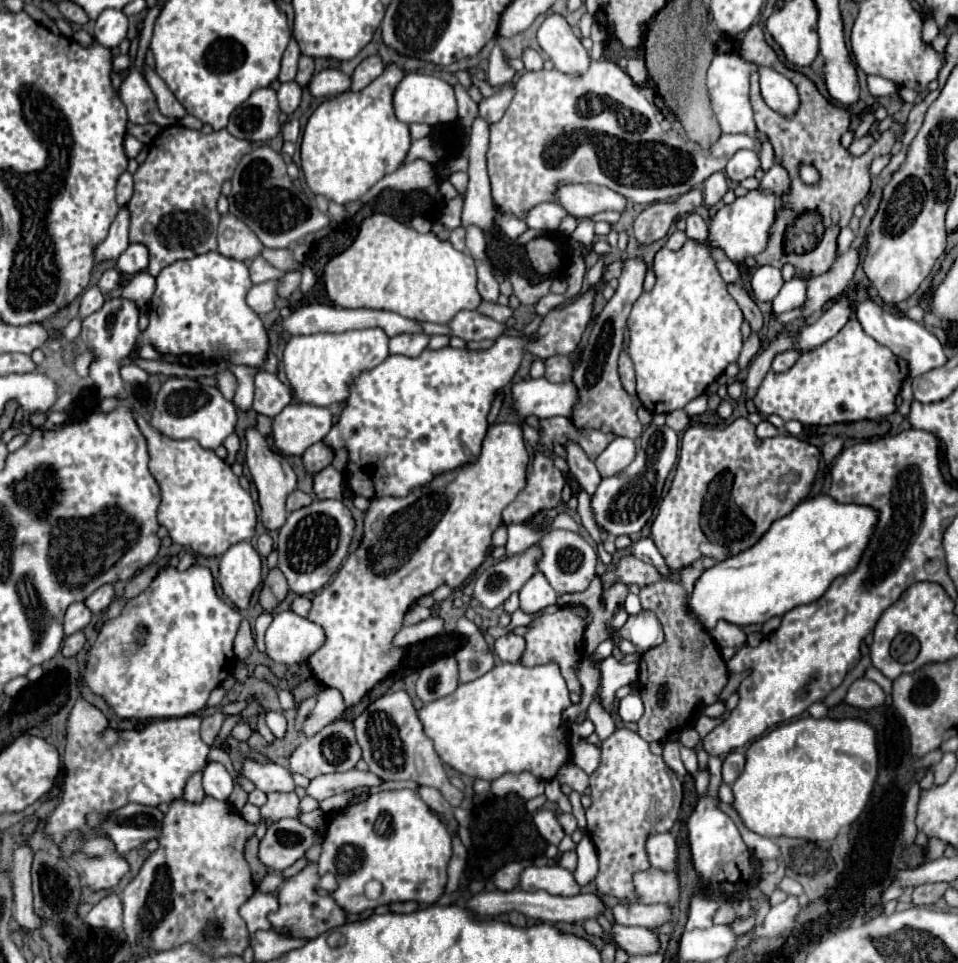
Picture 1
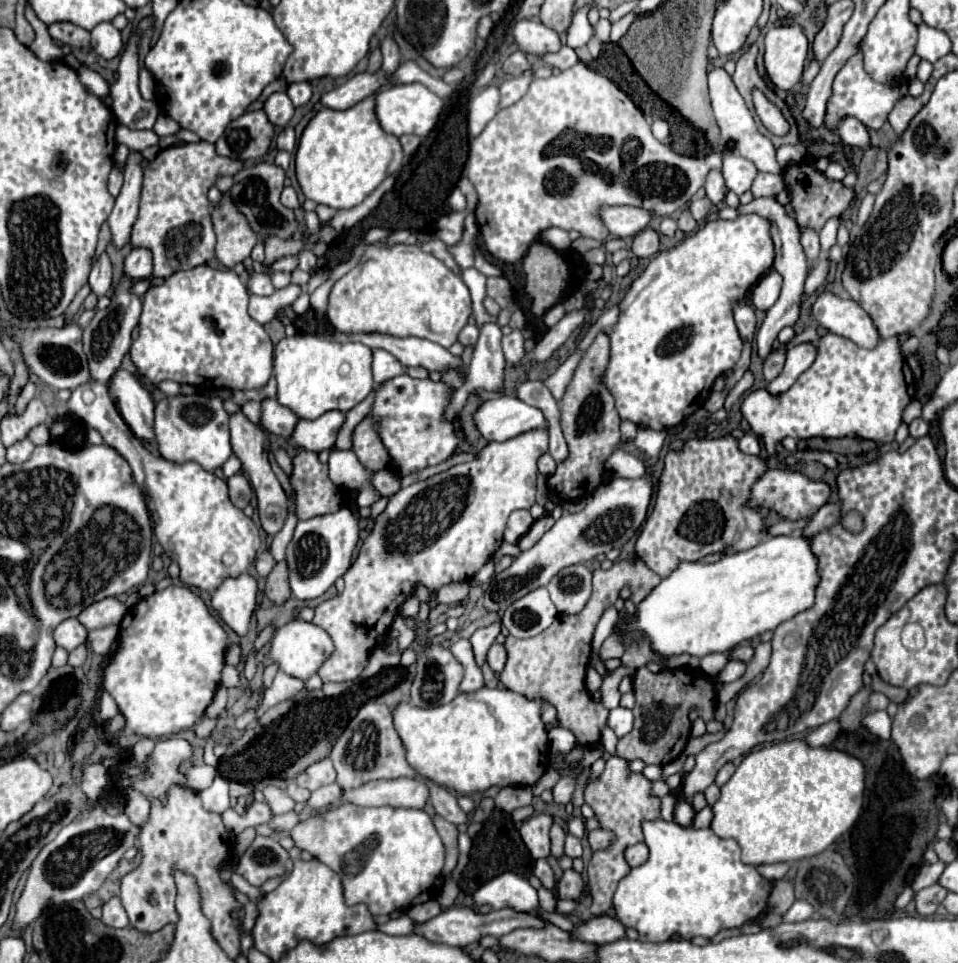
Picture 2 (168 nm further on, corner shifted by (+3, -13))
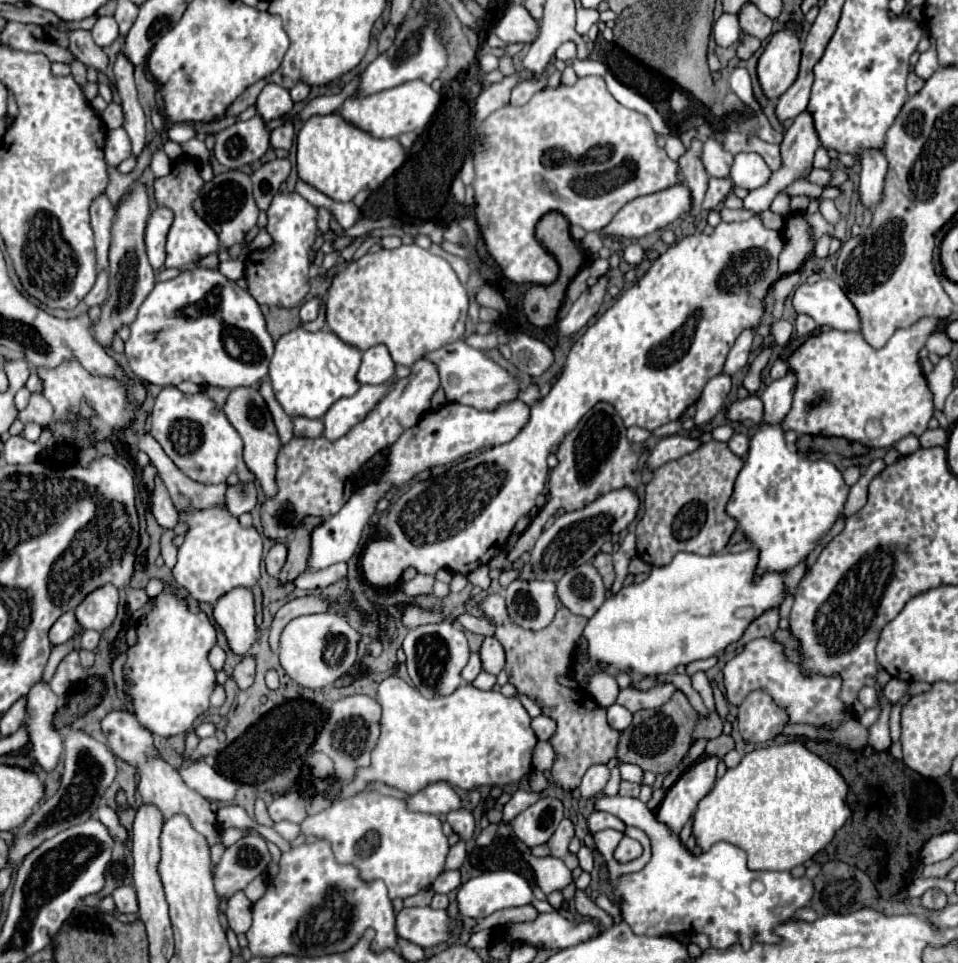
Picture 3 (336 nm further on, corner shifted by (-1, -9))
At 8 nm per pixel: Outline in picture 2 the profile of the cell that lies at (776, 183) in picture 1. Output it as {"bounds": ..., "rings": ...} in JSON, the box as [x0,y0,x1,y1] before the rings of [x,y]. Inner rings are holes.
{"bounds":[739,196,809,358],"rings":[[[775,196],[771,198],[753,198],[753,202],[749,204],[739,204],[739,214],[759,214],[763,218],[769,220],[771,224],[771,238],[775,244],[775,262],[773,262],[773,270],[777,270],[783,276],[783,288],[781,288],[781,296],[779,300],[767,310],[767,318],[763,320],[759,332],[757,332],[757,348],[759,348],[759,356],[767,358],[769,352],[773,350],[773,342],[777,340],[777,334],[781,328],[785,326],[793,326],[799,320],[799,312],[801,312],[801,300],[803,300],[803,284],[805,278],[809,276],[809,266],[807,266],[807,258],[803,252],[803,246],[799,242],[801,238],[801,230],[795,222],[795,218],[789,216],[787,208],[777,202]]]}

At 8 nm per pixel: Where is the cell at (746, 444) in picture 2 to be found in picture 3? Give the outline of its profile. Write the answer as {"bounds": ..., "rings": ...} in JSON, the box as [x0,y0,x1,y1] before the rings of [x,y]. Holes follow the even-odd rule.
{"bounds":[727,434,749,458],"rings":[[[733,434],[731,440],[727,442],[727,446],[729,446],[729,450],[731,450],[735,456],[745,458],[745,456],[747,456],[747,450],[749,450],[749,438],[743,436],[743,434]]]}

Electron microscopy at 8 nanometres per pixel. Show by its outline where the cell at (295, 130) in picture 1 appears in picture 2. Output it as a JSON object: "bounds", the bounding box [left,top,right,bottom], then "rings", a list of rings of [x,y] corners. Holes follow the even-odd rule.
{"bounds":[277,126,295,152],"rings":[[[289,126],[285,128],[279,136],[277,136],[277,148],[279,150],[287,150],[287,152],[293,152],[295,150],[295,130]]]}

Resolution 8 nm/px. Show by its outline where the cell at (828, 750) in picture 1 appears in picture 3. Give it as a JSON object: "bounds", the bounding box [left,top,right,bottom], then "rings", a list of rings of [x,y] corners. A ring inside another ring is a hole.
{"bounds":[693,742,851,870],"rings":[[[787,742],[787,744],[773,744],[769,748],[757,748],[749,754],[745,754],[745,758],[735,766],[735,768],[729,768],[713,786],[713,790],[703,796],[697,804],[697,810],[693,812],[693,836],[695,836],[695,842],[697,846],[705,852],[709,850],[715,842],[729,842],[733,846],[739,846],[741,850],[747,852],[747,868],[749,870],[791,870],[799,864],[805,864],[807,860],[811,860],[817,852],[821,852],[835,836],[835,832],[847,822],[847,818],[851,816],[851,810],[847,806],[847,784],[843,780],[843,776],[833,768],[829,766],[825,760],[821,760],[819,756],[815,756],[813,752],[809,752],[803,744],[799,742]]]}

